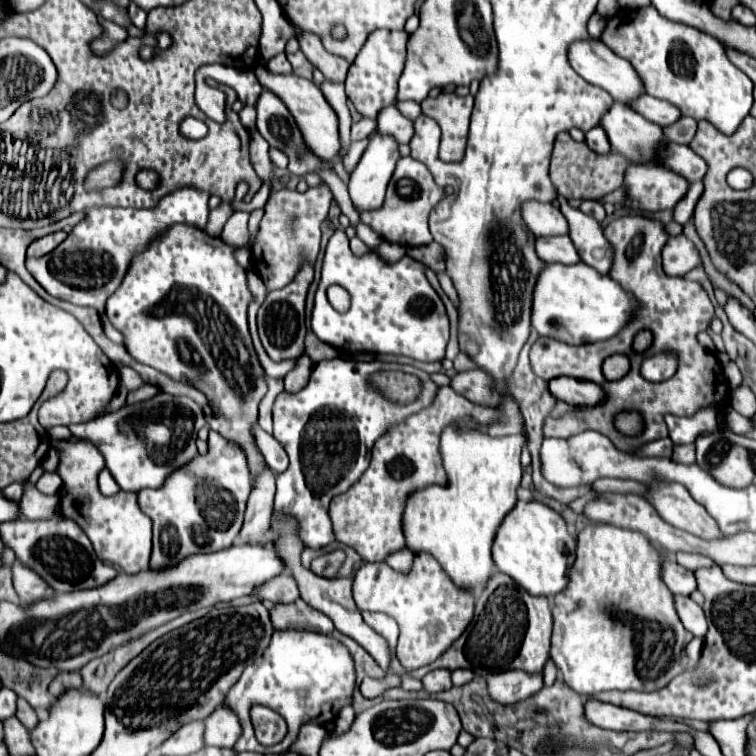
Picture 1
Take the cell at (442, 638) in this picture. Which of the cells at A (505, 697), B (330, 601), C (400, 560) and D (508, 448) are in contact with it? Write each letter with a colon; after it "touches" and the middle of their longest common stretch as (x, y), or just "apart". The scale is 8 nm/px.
A: apart
B: touches (352, 596)
C: touches (401, 572)
D: touches (445, 573)

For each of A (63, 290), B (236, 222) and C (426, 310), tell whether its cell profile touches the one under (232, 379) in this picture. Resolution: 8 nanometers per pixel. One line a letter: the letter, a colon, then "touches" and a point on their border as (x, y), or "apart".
A: touches (143, 252)
B: touches (228, 242)
C: apart

